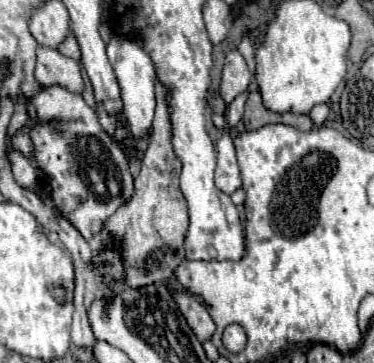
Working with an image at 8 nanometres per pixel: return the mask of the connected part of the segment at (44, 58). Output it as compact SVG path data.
M48 46L36 48L36 68L34 68L34 78L42 86L52 86L60 84L68 88L70 92L82 92L84 82L80 74L80 66L76 60L62 56L58 50L52 50Z

